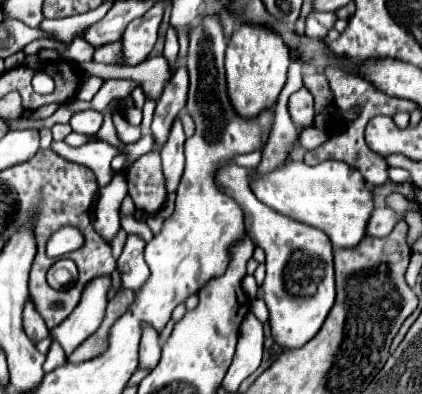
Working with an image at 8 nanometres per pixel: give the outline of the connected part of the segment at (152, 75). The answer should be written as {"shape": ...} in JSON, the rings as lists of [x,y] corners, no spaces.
{"shape":[[[161,56],[147,58],[144,63],[136,65],[136,67],[116,67],[116,65],[100,65],[100,63],[80,63],[80,67],[84,69],[84,75],[102,75],[104,79],[134,79],[140,83],[140,87],[144,89],[146,97],[158,99],[164,85],[166,85],[166,73],[168,73],[168,65],[166,59]]]}

